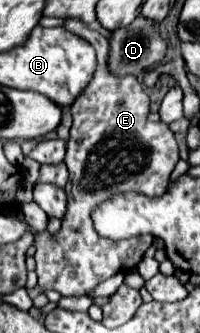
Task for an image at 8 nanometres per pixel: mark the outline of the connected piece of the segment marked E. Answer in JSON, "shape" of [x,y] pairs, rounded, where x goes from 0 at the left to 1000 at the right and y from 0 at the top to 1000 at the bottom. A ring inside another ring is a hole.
{"shape":[[[370,54],[330,60],[330,90],[410,108],[480,144],[490,204],[440,264],[350,324],[370,366],[320,480],[350,517],[330,559],[340,637],[310,655],[310,685],[270,715],[240,709],[230,691],[200,697],[170,775],[190,865],[280,871],[310,889],[420,889],[490,847],[590,817],[630,817],[620,805],[690,799],[720,757],[770,727],[770,709],[680,709],[640,721],[540,721],[490,709],[450,661],[460,625],[560,583],[600,583],[620,571],[680,571],[730,589],[820,583],[900,468],[860,390],[820,366],[740,360],[750,300],[680,228],[570,228],[550,216],[550,120]]]}

